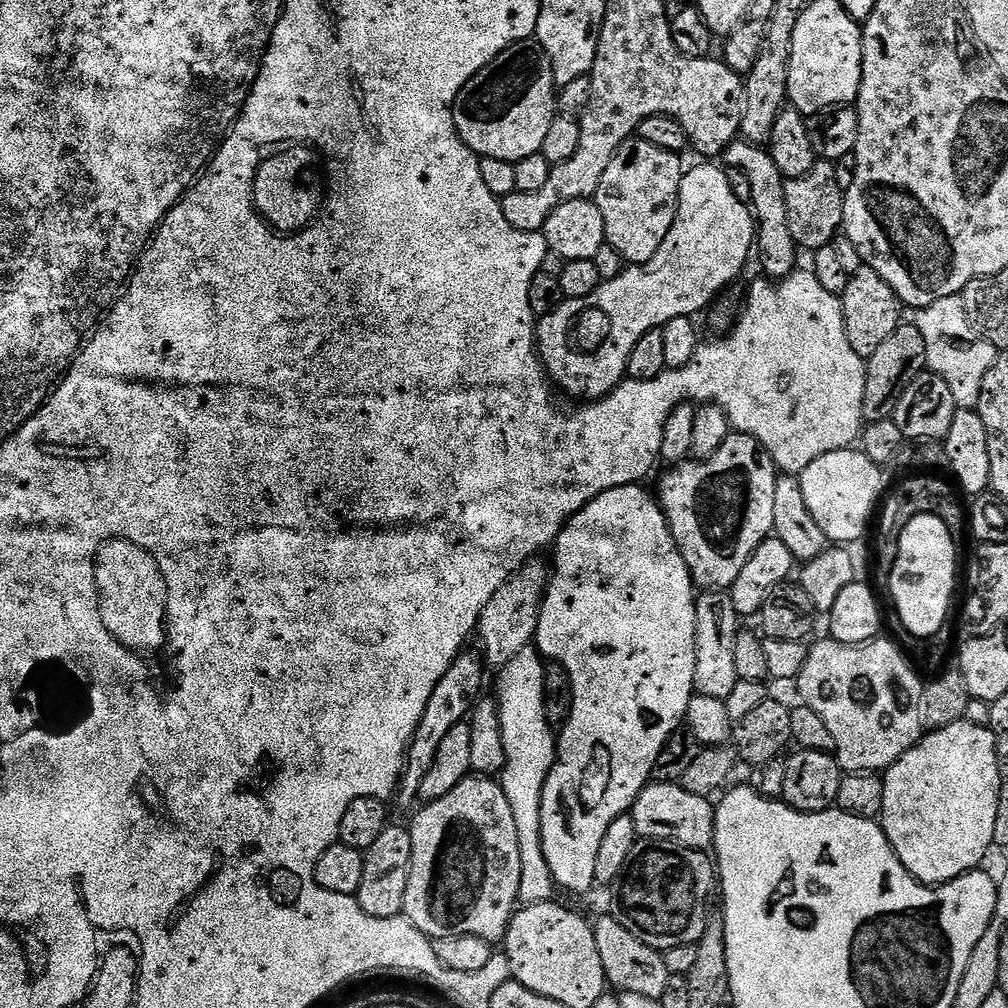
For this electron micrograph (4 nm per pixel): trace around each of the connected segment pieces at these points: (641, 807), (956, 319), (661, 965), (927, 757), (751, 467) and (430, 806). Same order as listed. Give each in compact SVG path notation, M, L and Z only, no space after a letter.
M650 782L633 802L630 815L637 837L645 840L669 840L681 848L708 850L713 847L716 810L707 796L690 794L676 782Z
M960 296L938 298L938 302L919 309L915 325L922 330L922 338L926 338L928 368L950 386L957 409L979 409L982 382L990 366L994 366L998 350L977 332L976 325L966 314L963 299Z
M615 915L600 916L592 924L594 943L598 945L598 954L602 957L604 979L609 985L616 987L617 993L629 992L642 994L642 998L654 998L660 1001L662 993L666 991L669 973L666 970L664 952L659 948L646 946L642 938L634 938L622 922L618 922Z
M963 719L945 728L939 728L937 732L929 732L923 738L917 740L916 745L910 751L902 754L902 758L894 761L891 768L883 773L882 779L884 781L884 797L882 798L882 810L878 820L884 829L890 846L898 854L902 866L906 866L906 870L915 880L933 886L945 884L947 880L963 876L964 873L979 869L983 865L980 863L983 862L984 855L987 854L988 848L993 847L994 821L998 815L998 794L1002 783L1000 767L998 766L998 754L996 753L996 739L991 727L972 725L968 720Z
M733 431L726 438L726 442L722 442L722 446L718 446L718 450L708 460L703 462L683 462L675 466L669 467L669 471L660 480L660 492L658 491L658 503L664 509L664 516L668 519L668 525L672 531L674 542L678 546L678 550L682 554L682 558L686 562L686 566L692 575L693 585L700 590L728 590L732 584L738 579L738 574L742 574L742 566L746 566L746 562L750 562L750 554L754 554L754 550L769 536L773 535L772 527L774 526L774 486L776 485L776 477L778 469L772 461L772 456L767 450L761 446L753 436L747 436L745 432Z
M475 774L467 780L458 782L450 794L437 800L429 800L424 809L410 823L412 833L412 861L410 862L410 882L406 882L406 898L404 899L403 915L420 932L432 940L450 938L451 936L477 936L489 942L503 941L508 933L508 924L512 921L513 912L517 911L520 898L520 879L522 878L522 854L518 854L518 826L514 823L514 810L510 810L510 802L506 798L503 787L495 779Z

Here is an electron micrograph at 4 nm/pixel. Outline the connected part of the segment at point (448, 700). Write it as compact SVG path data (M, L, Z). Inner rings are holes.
M461 651L460 655L446 670L442 682L434 686L434 694L430 694L430 702L426 702L426 710L416 727L416 733L408 743L408 754L404 757L404 770L400 773L400 783L394 797L395 803L408 808L417 803L422 778L426 778L426 770L430 770L430 762L434 762L434 754L438 754L438 746L454 726L465 723L466 717L471 713L477 700L481 699L484 688L485 665L475 651Z

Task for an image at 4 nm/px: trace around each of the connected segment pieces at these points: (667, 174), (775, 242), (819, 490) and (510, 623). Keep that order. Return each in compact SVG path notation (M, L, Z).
M633 138L616 151L610 166L606 166L606 174L602 174L594 203L602 210L604 238L629 265L650 262L666 234L670 234L670 226L674 226L686 171L686 164L680 159L677 153Z
M737 138L724 151L723 163L728 168L737 168L746 174L752 187L750 207L756 221L755 251L760 252L760 264L764 267L763 275L775 282L797 271L796 255L798 249L794 242L794 234L790 234L790 221L786 215L786 190L784 189L784 175L778 166L774 166L774 158L767 147L751 144L748 140Z
M846 447L838 452L822 454L822 458L810 462L810 466L799 473L806 510L814 514L814 522L822 526L822 534L826 534L833 545L852 546L855 540L863 538L868 528L868 519L871 516L873 519L885 491L884 476L880 472L883 472L881 465L866 458L864 452Z
M533 558L527 560L517 572L510 577L486 602L486 606L480 615L480 621L476 623L475 635L480 635L479 655L483 663L489 669L499 670L505 668L509 662L522 650L526 650L536 639L538 630L538 618L540 617L540 607L544 601L544 595L548 592L548 581L550 579L550 568L547 563L543 564L543 559Z

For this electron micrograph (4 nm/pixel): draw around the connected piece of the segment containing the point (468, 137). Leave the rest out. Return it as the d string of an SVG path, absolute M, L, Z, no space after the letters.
M517 42L511 44L502 54L498 54L458 94L452 104L454 126L462 138L464 145L481 158L502 158L506 162L516 164L522 158L530 158L530 154L542 150L542 141L550 130L550 122L558 114L558 85L552 73L552 63L544 47L535 42Z

